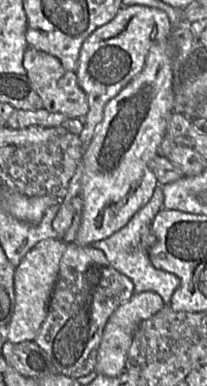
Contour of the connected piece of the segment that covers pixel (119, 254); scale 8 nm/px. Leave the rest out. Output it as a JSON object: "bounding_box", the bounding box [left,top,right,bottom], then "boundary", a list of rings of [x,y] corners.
{"bounding_box":[93,185,180,304],"boundary":[[[158,185],[149,201],[122,228],[111,236],[94,243],[93,247],[103,251],[110,264],[132,280],[134,293],[153,291],[163,298],[165,304],[168,304],[180,280],[173,273],[156,269],[148,257],[149,227],[155,215],[163,208],[163,200],[162,186]]]}

